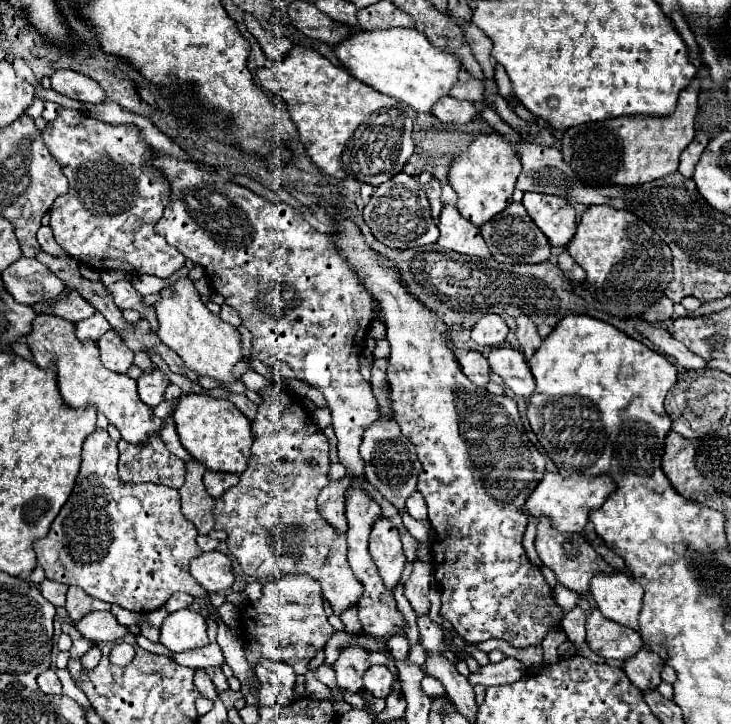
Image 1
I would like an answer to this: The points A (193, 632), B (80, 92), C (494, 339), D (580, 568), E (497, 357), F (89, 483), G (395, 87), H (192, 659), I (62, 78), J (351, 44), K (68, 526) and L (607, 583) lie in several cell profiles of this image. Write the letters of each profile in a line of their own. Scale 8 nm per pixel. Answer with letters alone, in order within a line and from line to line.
A
B I
C
D
E
F K
G J
H
L

